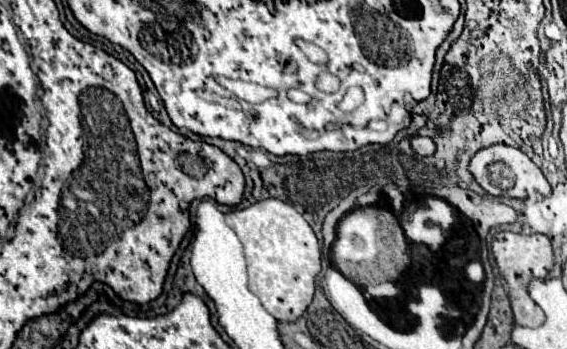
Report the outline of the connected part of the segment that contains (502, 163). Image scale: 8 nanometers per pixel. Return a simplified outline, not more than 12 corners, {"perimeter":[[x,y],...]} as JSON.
{"perimeter":[[495,144],[469,170],[487,194],[551,194],[547,178],[521,150]]}

